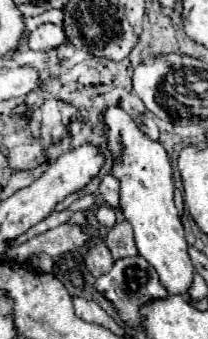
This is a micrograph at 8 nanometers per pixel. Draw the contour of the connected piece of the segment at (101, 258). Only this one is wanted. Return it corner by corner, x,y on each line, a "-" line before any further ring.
92,239
90,241
90,249
88,249
88,257
84,259
84,265
86,269
94,275
94,277
100,277
104,273
110,271
110,265
114,263
108,247
104,245
102,239

